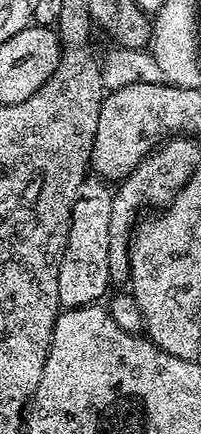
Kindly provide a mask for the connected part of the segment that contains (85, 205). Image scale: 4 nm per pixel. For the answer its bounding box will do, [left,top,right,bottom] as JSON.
[58,177,112,308]

